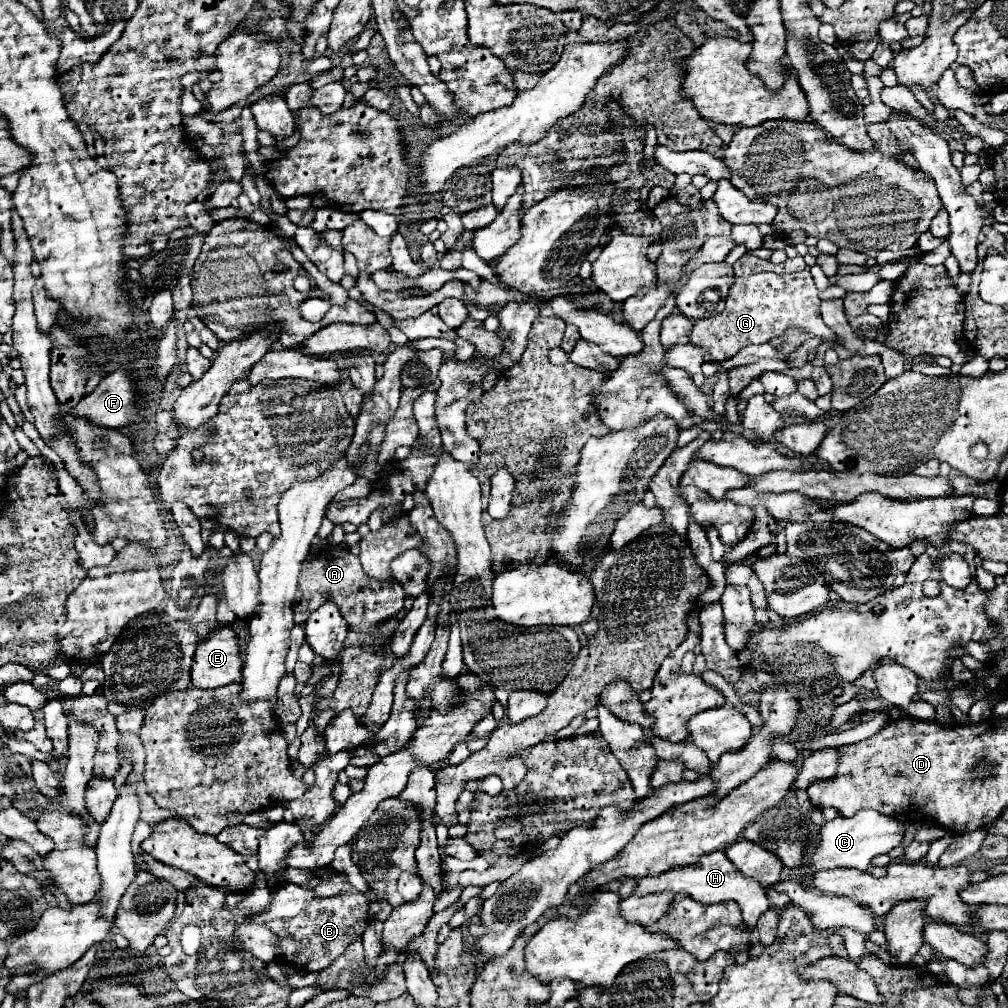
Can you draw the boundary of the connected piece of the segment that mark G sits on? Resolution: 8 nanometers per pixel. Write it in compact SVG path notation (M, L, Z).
M809 268L795 274L751 274L735 280L721 314L709 316L705 320L695 320L691 344L703 348L717 364L735 356L749 344L767 344L769 340L783 336L783 332L789 332L789 328L807 332L809 336L823 336L823 342L837 344L836 336L822 321L820 308L821 299Z

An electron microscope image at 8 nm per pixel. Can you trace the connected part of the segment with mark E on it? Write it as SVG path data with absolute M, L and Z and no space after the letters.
M231 626L215 628L199 642L191 666L191 684L195 688L219 688L241 680L241 658L237 636Z

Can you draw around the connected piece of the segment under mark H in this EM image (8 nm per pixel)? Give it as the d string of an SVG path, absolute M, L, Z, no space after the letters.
M725 852L705 854L705 856L701 856L701 860L697 860L697 864L671 868L669 872L663 872L659 876L638 878L634 894L643 897L645 894L657 894L657 892L667 892L667 890L675 892L675 894L687 894L703 904L721 902L721 900L735 900L739 904L743 920L749 928L755 928L759 914L769 908L769 898L767 898L765 888L759 882L755 882L753 878L741 876L737 872L737 868L727 860Z

